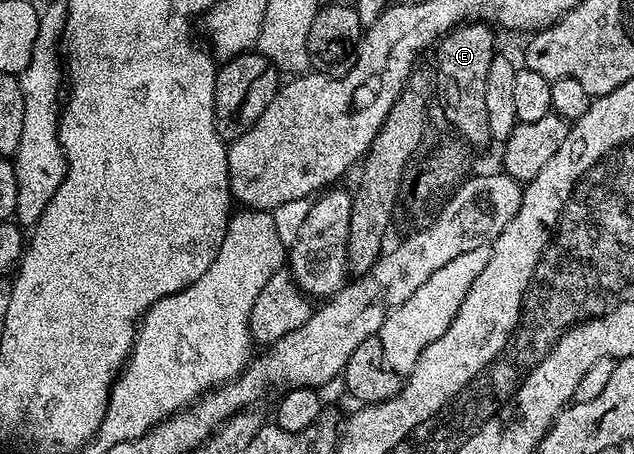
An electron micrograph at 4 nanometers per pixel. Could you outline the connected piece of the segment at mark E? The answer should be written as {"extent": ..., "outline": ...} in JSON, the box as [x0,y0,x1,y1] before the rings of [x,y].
{"extent":[435,23,498,150],"outline":[[[465,23],[451,29],[447,35],[440,38],[435,46],[436,53],[436,93],[440,96],[440,109],[446,120],[452,124],[452,129],[465,146],[473,150],[484,149],[493,144],[490,135],[490,123],[486,123],[486,74],[490,72],[490,63],[498,55],[496,37],[493,26],[488,23]]]}

